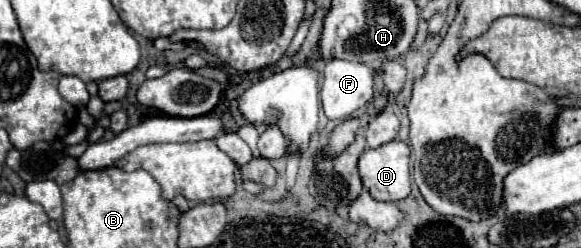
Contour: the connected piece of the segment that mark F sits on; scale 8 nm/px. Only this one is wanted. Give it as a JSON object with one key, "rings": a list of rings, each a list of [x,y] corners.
{"rings":[[[329,60],[321,86],[323,112],[329,120],[349,118],[355,110],[365,108],[373,96],[373,74],[377,68],[347,60]]]}

